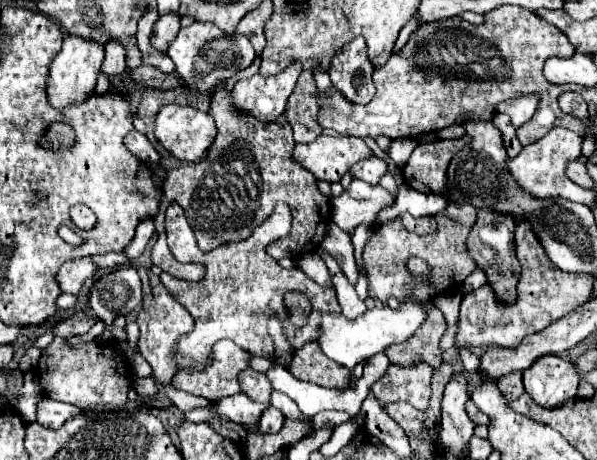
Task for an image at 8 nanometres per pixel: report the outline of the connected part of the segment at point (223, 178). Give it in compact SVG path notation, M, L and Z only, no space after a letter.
M220 83L216 93L212 95L210 115L216 121L218 135L200 163L188 165L190 171L170 169L168 177L162 185L162 203L160 213L154 217L154 227L158 233L158 241L152 247L152 263L158 265L164 273L172 277L198 281L204 277L204 267L196 263L180 263L170 255L166 245L166 231L164 231L164 217L170 203L178 203L184 209L184 215L196 235L200 251L208 253L218 245L230 241L242 241L250 235L250 231L264 221L274 203L284 201L292 209L292 231L268 245L268 255L280 261L282 257L302 257L306 253L318 251L318 241L322 239L330 219L330 201L320 193L316 187L314 175L306 171L296 159L292 159L294 139L292 127L286 115L280 115L274 123L262 123L258 119L250 119L250 115L242 115L234 107L234 99L230 99L230 91Z

